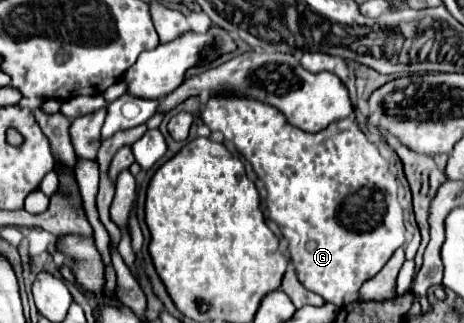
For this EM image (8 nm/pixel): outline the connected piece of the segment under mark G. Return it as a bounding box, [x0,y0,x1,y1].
[200,95,406,307]

